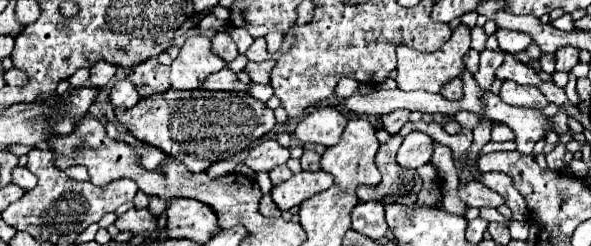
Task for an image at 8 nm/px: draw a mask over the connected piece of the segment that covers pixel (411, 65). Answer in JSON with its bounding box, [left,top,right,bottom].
[396,24,470,94]

